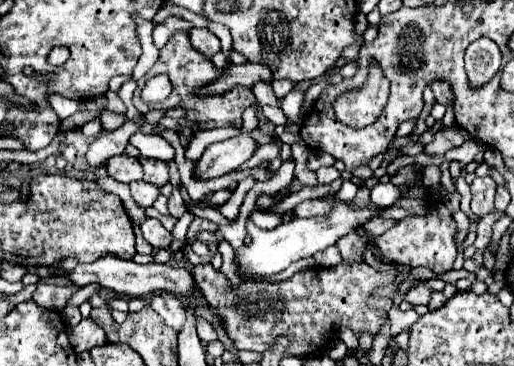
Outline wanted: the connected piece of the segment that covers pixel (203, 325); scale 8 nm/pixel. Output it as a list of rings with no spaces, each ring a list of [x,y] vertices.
[[[204,318],[198,320],[198,336],[200,336],[200,340],[202,340],[204,344],[218,340],[218,334],[216,334],[214,326],[212,326],[208,320],[204,320]]]

